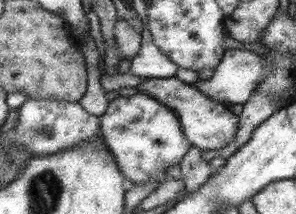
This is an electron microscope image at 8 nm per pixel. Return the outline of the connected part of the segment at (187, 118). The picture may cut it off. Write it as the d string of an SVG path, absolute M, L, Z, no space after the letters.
M154 78L146 79L140 87L136 87L138 93L146 94L150 98L156 98L169 107L172 107L183 124L183 130L187 135L189 144L199 148L203 153L211 150L220 150L228 147L234 140L239 129L239 116L232 113L222 103L214 102L202 95L196 87L178 80L178 78Z

